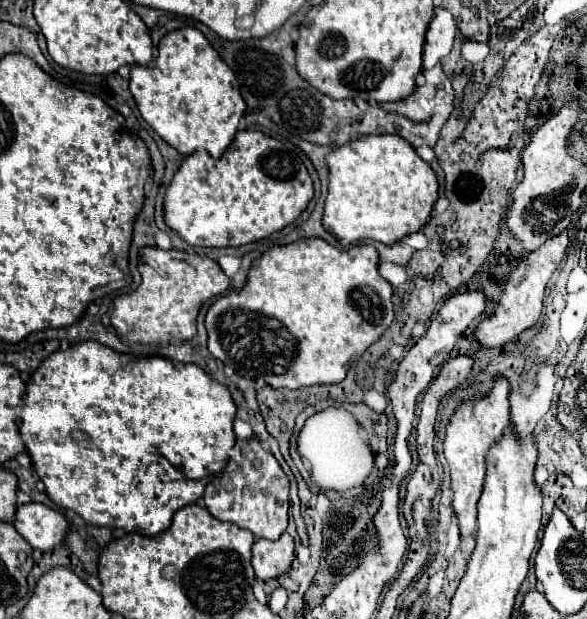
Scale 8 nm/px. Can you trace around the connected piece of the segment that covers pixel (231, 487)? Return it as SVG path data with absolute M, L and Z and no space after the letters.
M237 440L225 470L207 484L203 500L207 510L225 522L251 530L255 538L279 540L289 522L289 480L275 456L259 440Z

